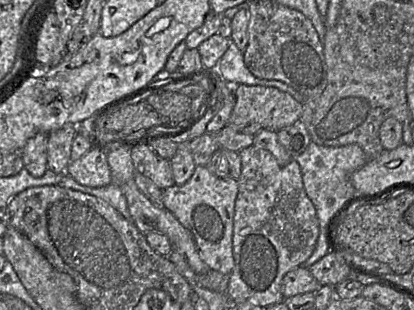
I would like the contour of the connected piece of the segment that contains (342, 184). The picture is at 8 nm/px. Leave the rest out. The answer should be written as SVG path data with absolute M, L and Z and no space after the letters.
M311 141L303 153L296 159L300 166L304 188L312 201L319 220L320 233L312 255L301 265L309 268L324 257L331 249L336 249L332 241L332 227L347 204L359 193L356 193L351 182L352 174L367 163L367 157L357 144L340 147L320 146Z

